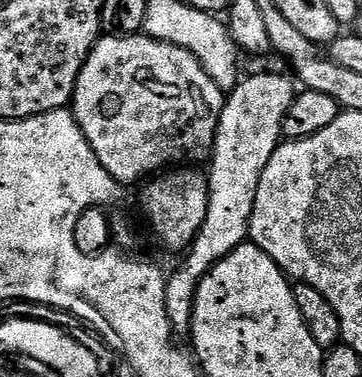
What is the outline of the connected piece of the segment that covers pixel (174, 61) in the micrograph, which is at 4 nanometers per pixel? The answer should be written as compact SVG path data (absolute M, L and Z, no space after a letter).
M104 34L93 44L78 74L70 111L98 162L117 184L127 186L173 166L196 166L199 160L207 161L212 155L225 99L226 93L206 74L190 50L147 34Z

